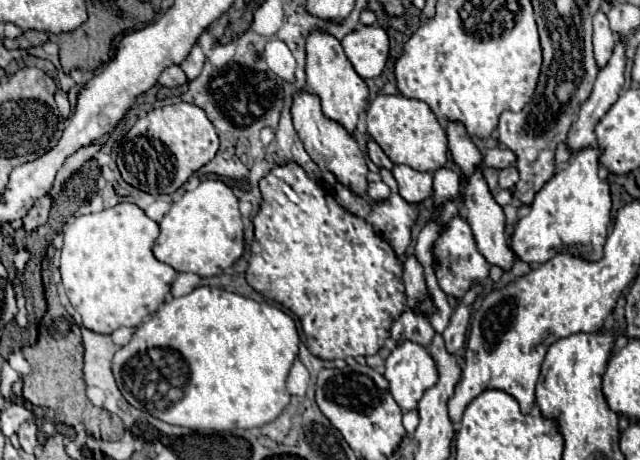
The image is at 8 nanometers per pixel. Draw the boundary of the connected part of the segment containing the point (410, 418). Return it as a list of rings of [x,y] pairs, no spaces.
[[[417,411],[403,413],[403,427],[405,427],[405,431],[407,431],[407,435],[405,435],[405,437],[411,437],[411,435],[413,435],[413,431],[415,431],[415,427],[417,427],[417,423],[419,423]]]

